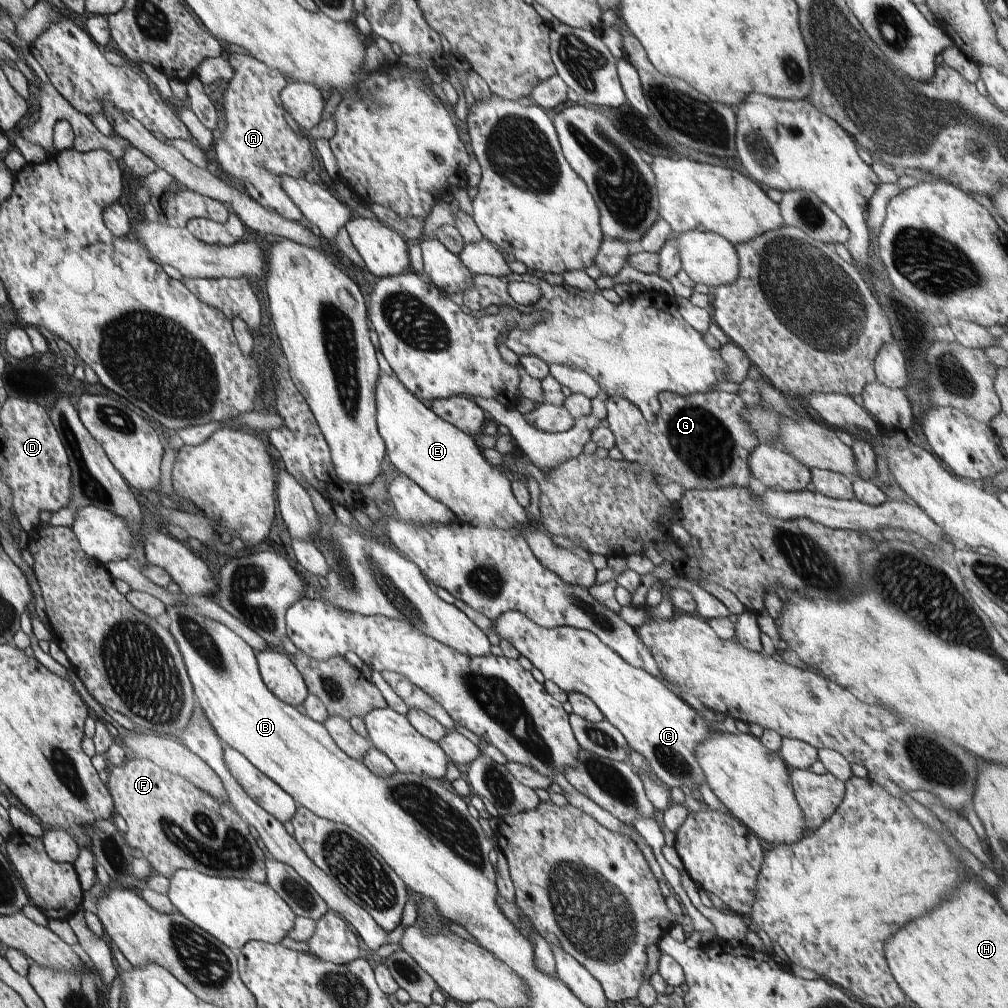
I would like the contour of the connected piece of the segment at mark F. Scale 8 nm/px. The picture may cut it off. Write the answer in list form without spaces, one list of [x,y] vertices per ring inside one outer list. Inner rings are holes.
[[[138,757],[126,761],[122,766],[114,767],[106,777],[113,802],[116,804],[115,812],[124,818],[128,826],[128,832],[123,834],[125,841],[138,855],[152,863],[154,873],[170,878],[177,870],[190,869],[201,871],[205,875],[250,879],[266,884],[266,859],[271,856],[260,838],[254,838],[250,822],[233,807],[219,803],[213,796],[180,775]]]

